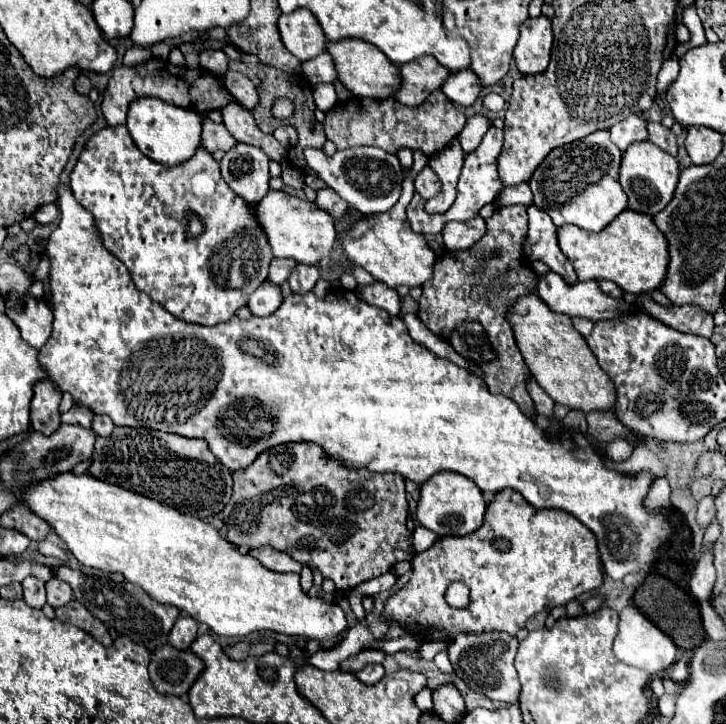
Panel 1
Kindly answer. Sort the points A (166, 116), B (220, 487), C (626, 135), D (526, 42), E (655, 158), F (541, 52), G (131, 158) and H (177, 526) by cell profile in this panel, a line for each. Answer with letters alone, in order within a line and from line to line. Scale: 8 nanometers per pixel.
A
B
C
D F
E
G
H

